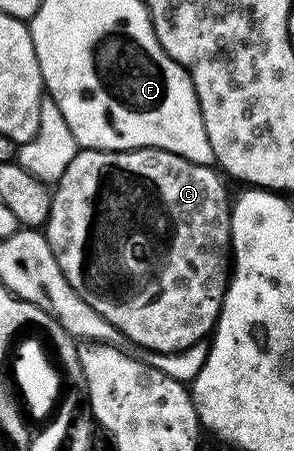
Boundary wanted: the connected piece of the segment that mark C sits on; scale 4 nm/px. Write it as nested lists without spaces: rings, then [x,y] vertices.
[[[137,147],[131,151],[91,151],[79,149],[71,163],[57,179],[50,200],[50,212],[44,224],[44,234],[60,269],[68,277],[68,285],[100,313],[120,333],[130,338],[131,344],[142,351],[176,353],[188,349],[188,345],[201,343],[213,332],[222,308],[222,299],[226,295],[226,285],[230,282],[232,270],[232,252],[230,250],[230,208],[232,195],[226,192],[227,180],[213,166],[205,163],[193,163],[176,153],[168,153],[155,147]]]

